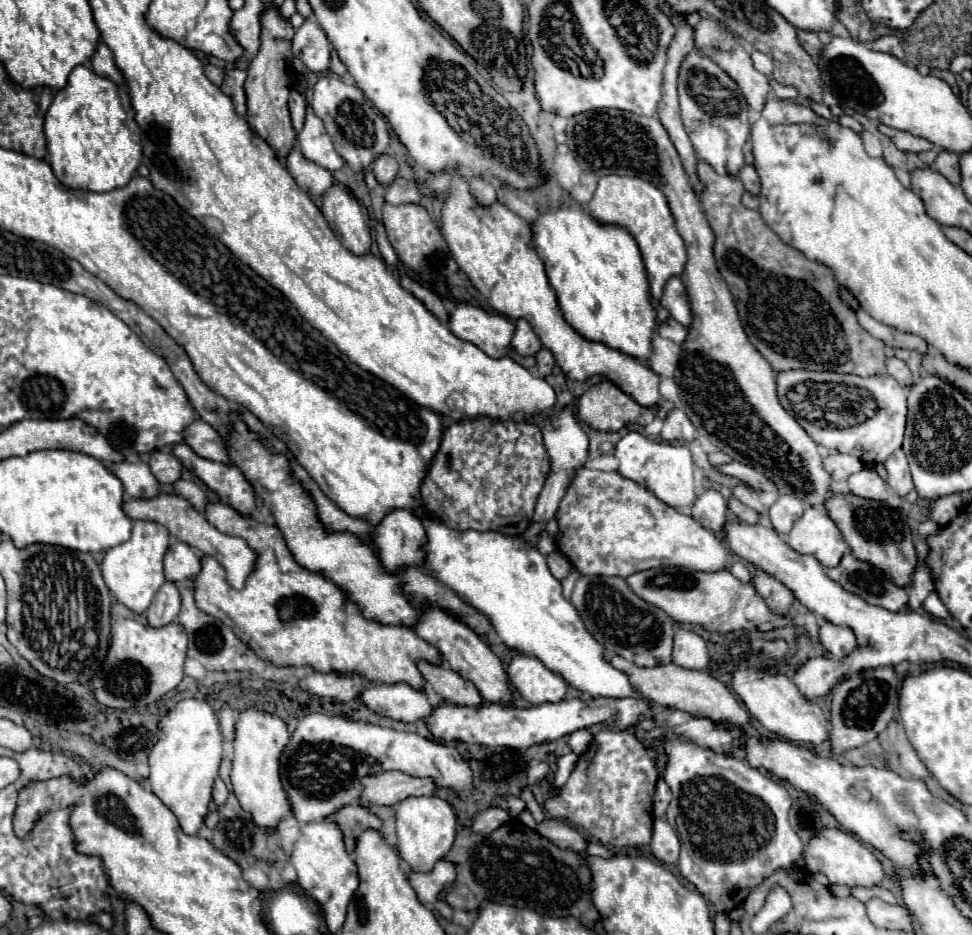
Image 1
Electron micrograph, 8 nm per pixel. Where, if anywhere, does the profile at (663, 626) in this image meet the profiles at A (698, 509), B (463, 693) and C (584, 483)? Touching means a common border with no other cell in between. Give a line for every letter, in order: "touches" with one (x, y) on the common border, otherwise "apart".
A: apart
B: apart
C: touches (604, 575)

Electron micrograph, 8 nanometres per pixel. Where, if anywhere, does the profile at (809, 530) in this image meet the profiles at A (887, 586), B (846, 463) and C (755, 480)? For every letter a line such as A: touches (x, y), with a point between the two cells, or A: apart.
A: touches (839, 561)
B: apart
C: apart

